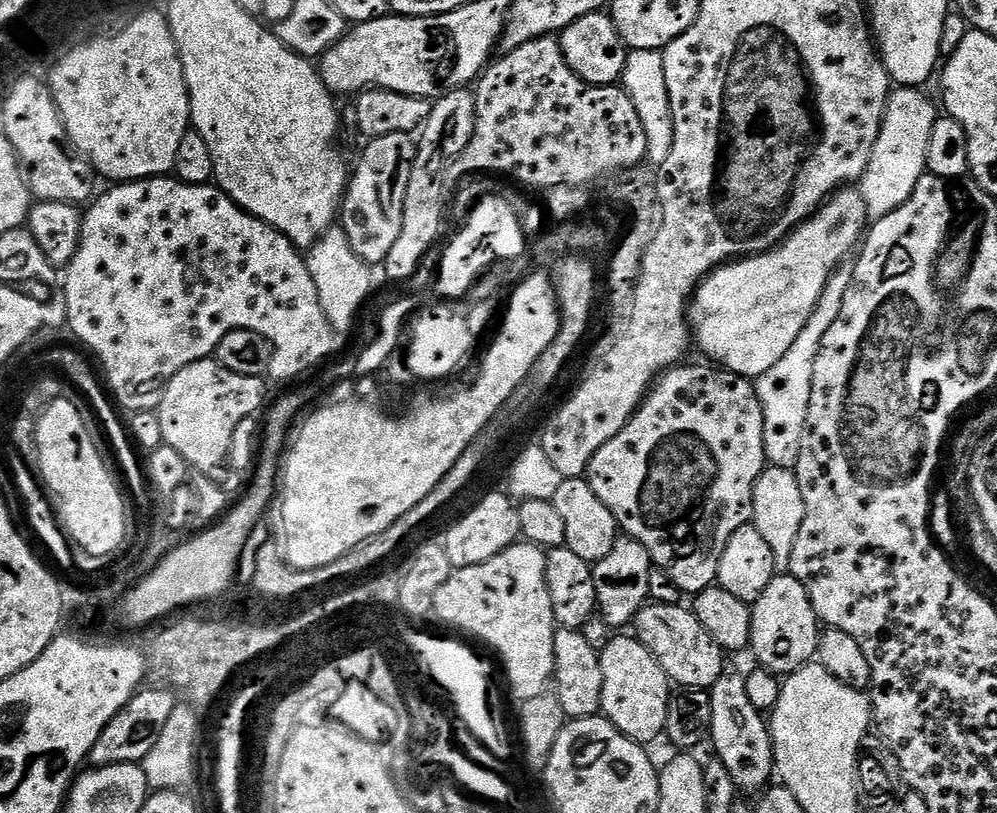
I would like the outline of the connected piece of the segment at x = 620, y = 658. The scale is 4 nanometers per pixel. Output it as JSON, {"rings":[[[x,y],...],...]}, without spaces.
{"rings":[[[624,634],[613,635],[600,653],[602,712],[622,735],[635,740],[637,744],[648,746],[651,745],[651,740],[656,740],[659,736],[661,739],[665,735],[670,681],[662,666],[658,666],[654,654],[646,650],[642,641],[632,634],[620,635]]]}

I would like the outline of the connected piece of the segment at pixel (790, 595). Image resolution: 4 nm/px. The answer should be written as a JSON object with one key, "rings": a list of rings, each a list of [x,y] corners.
{"rings":[[[778,574],[770,582],[770,586],[766,586],[766,590],[762,590],[762,594],[756,599],[756,603],[751,605],[752,609],[752,642],[750,652],[756,655],[755,663],[759,667],[765,668],[767,672],[773,674],[791,674],[797,668],[803,668],[817,655],[818,645],[820,643],[820,634],[822,625],[816,619],[816,611],[808,597],[806,586],[802,586],[802,582],[798,582],[791,574]]]}

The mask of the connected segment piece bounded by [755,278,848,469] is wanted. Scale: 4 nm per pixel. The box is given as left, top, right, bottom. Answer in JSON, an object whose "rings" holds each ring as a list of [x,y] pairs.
{"rings":[[[833,279],[824,288],[818,306],[814,306],[814,314],[806,318],[806,326],[802,326],[802,334],[794,338],[794,346],[766,370],[756,381],[756,397],[762,406],[764,419],[764,458],[773,468],[795,469],[798,462],[798,450],[804,433],[806,414],[810,406],[810,386],[814,382],[814,362],[818,350],[822,346],[822,338],[826,338],[826,330],[834,326],[834,318],[842,310],[844,295],[848,289],[848,280]]]}

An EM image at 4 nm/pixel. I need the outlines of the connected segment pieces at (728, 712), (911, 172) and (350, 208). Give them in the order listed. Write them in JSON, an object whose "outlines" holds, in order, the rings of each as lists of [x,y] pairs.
{"outlines":[[[[725,670],[718,682],[710,690],[710,710],[712,711],[712,727],[710,729],[710,744],[715,759],[720,760],[735,787],[742,793],[756,792],[760,794],[769,787],[774,776],[774,750],[772,749],[772,734],[767,719],[750,702],[746,694],[745,673]]],[[[900,86],[889,91],[888,105],[884,111],[884,121],[880,124],[880,133],[872,147],[872,153],[868,159],[866,170],[860,175],[858,191],[863,200],[865,213],[869,217],[879,218],[898,210],[914,194],[914,186],[926,174],[928,163],[926,162],[926,146],[930,142],[930,130],[938,119],[938,108],[931,104],[923,96],[921,89],[916,86]]],[[[407,132],[402,134],[386,134],[377,140],[365,143],[364,153],[360,161],[354,164],[350,172],[347,188],[344,189],[344,199],[338,213],[339,227],[344,229],[350,242],[350,250],[358,254],[369,266],[383,265],[386,254],[394,247],[398,233],[402,231],[402,202],[406,198],[406,182],[410,178],[412,160],[416,157],[416,140]]]]}

